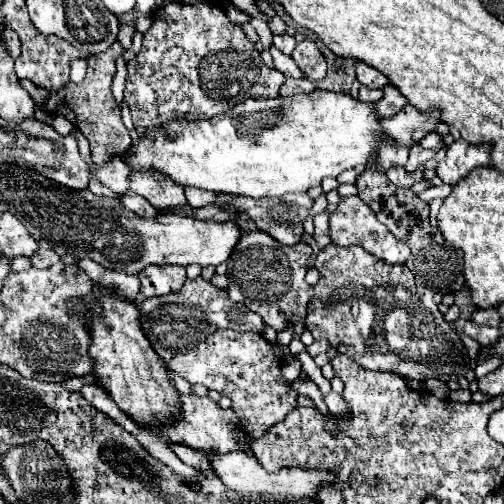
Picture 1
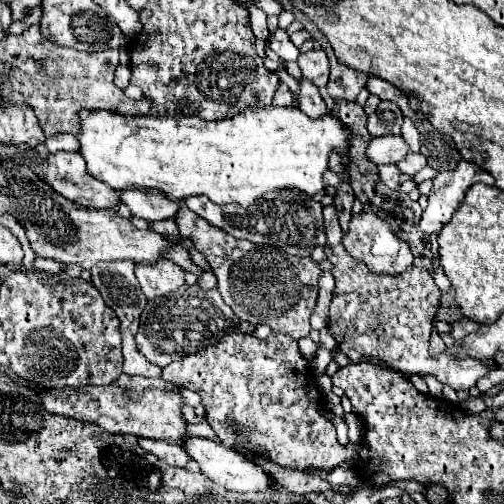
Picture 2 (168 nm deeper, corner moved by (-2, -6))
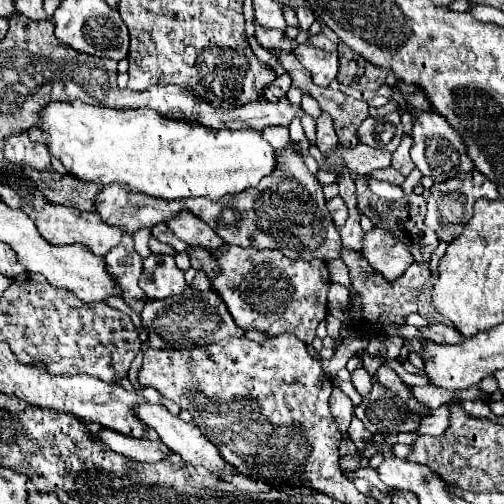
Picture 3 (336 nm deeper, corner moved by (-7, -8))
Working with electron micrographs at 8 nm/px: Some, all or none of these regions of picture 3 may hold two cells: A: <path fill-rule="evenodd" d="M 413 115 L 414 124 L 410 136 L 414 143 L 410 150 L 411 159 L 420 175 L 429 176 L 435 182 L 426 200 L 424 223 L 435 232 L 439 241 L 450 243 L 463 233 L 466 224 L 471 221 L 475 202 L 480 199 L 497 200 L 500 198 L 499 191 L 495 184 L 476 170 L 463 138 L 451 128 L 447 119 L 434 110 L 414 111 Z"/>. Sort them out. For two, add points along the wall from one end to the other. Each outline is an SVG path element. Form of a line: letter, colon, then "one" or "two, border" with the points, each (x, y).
A: two, border (475, 170), (462, 172), (435, 183)

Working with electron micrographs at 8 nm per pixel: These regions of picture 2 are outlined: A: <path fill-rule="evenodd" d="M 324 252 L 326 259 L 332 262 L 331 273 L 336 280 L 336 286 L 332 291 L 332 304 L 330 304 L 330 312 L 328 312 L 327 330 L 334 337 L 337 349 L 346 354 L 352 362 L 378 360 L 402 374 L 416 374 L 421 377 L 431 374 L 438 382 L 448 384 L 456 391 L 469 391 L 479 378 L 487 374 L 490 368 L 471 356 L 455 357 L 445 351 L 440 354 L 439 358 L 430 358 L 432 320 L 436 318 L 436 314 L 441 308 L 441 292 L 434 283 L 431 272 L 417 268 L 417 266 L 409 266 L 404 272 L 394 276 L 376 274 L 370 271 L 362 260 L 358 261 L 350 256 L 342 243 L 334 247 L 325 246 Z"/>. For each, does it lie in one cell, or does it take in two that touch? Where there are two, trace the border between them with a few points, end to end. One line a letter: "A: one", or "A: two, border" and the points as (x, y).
A: one

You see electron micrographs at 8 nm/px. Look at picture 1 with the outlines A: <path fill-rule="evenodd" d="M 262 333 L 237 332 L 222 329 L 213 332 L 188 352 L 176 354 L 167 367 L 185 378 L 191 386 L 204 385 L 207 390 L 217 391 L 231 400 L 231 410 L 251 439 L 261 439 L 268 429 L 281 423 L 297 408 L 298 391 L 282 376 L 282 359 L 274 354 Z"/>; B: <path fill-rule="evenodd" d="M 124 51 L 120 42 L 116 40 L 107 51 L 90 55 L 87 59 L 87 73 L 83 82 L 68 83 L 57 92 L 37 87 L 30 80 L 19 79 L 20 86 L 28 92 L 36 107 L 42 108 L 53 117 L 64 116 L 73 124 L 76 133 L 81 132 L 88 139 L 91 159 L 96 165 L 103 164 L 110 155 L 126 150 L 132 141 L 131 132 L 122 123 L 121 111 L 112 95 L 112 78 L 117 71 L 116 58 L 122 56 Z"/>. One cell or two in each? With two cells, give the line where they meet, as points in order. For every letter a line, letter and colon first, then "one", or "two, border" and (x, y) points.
A: one
B: one

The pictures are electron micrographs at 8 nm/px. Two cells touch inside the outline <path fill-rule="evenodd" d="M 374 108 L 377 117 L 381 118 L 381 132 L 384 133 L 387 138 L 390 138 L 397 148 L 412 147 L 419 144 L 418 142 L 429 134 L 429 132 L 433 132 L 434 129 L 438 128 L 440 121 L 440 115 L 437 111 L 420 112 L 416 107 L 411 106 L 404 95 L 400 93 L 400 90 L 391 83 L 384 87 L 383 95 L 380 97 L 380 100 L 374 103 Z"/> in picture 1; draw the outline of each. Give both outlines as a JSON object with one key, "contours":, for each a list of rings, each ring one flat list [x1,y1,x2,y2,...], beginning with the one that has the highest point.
{"contours":[[[390,83,384,87,380,100,374,103,375,114,381,119,392,118,408,103,400,90]],[[409,103,392,118,381,119,381,132,402,148,419,144,429,132,438,128,440,115,435,112,420,112]]]}

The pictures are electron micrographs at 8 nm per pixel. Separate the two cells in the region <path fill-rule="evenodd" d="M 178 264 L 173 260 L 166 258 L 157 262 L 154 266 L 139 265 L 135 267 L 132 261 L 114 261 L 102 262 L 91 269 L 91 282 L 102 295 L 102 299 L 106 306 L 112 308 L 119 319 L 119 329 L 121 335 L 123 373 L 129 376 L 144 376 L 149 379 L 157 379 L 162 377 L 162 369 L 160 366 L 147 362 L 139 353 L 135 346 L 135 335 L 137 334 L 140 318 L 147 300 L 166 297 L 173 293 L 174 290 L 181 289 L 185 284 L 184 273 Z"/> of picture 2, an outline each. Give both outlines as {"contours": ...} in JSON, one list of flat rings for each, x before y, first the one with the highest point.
{"contours":[[[166,258,154,266,135,267,135,276,147,300,166,297,185,284,184,273,178,264]],[[114,261,102,262,91,269,91,282,102,295,102,299,106,306,112,308,119,319,119,329,121,335,123,373,129,376,144,376,149,379,157,379,162,377,162,369,160,366,147,362,139,353,135,346,135,335,137,334,142,312,147,304,142,289,135,276,135,264,132,261]]]}

